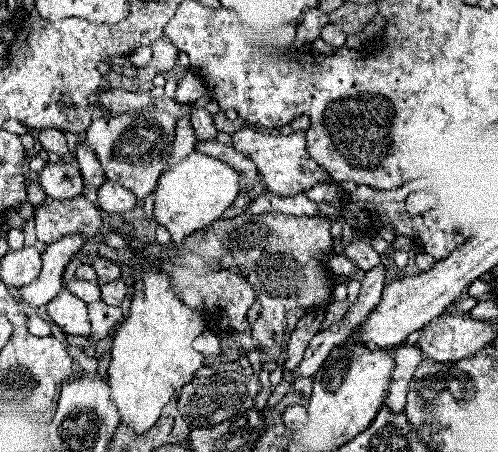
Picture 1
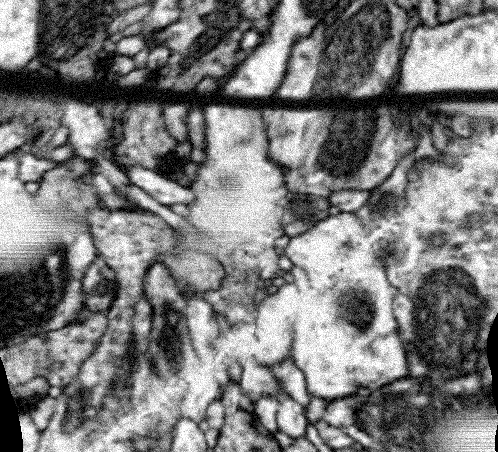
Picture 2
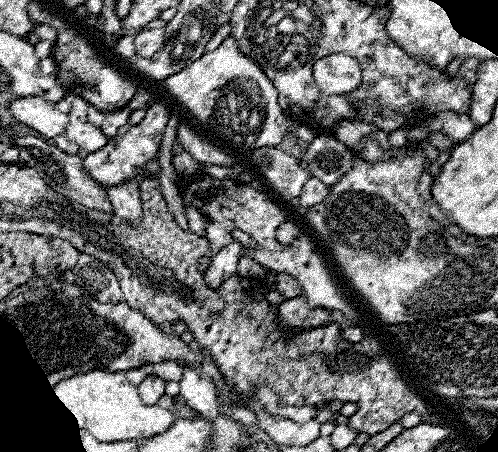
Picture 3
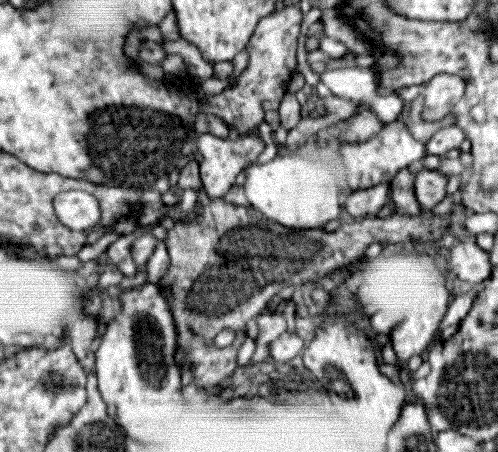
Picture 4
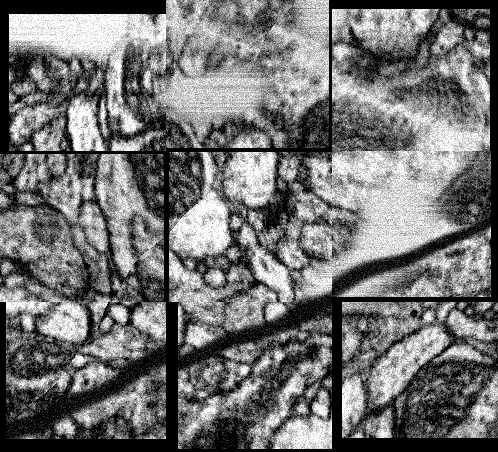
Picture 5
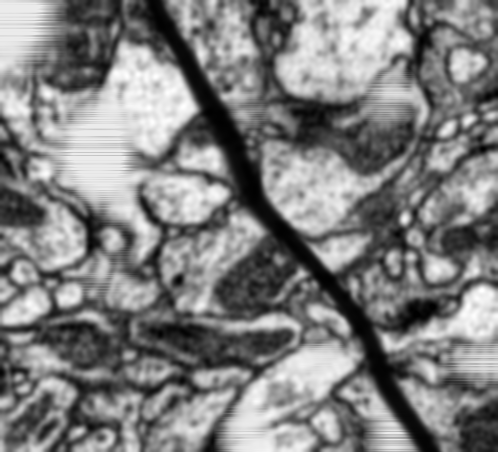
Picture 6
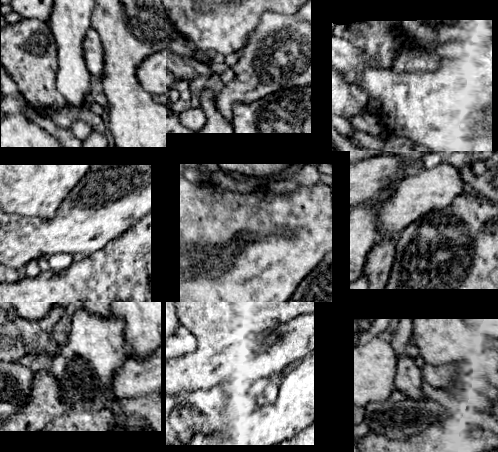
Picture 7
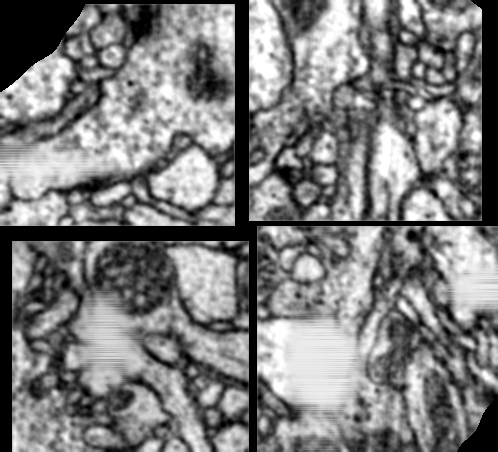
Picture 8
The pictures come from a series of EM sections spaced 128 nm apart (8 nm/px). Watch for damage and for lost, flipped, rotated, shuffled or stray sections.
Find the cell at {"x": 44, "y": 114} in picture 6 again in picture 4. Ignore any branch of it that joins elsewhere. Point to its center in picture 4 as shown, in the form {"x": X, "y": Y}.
{"x": 444, "y": 139}

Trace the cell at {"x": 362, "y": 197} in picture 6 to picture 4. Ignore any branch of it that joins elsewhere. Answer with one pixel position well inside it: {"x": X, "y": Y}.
{"x": 49, "y": 84}

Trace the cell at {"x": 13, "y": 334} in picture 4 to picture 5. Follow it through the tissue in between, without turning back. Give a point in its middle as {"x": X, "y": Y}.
{"x": 391, "y": 375}

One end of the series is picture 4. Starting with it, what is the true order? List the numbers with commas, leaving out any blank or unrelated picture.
4, 1, 8, 7, 5, 3, 2, 6

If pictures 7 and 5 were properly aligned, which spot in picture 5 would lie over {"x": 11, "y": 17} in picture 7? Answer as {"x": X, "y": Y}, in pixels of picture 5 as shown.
{"x": 20, "y": 199}

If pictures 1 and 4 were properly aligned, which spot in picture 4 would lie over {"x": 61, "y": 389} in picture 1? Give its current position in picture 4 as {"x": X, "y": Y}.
{"x": 426, "y": 393}

